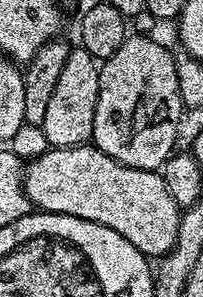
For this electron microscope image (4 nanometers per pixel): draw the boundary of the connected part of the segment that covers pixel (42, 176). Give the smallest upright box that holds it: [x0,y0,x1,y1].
[23,145,181,257]

